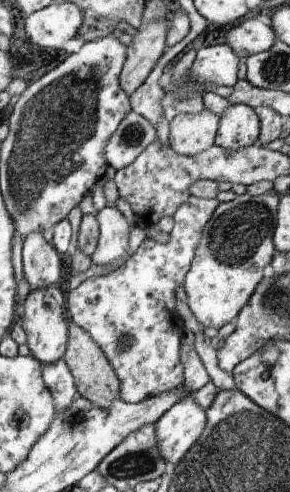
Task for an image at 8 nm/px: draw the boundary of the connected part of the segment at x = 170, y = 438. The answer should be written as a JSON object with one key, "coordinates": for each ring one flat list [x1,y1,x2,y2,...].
{"coordinates":[[190,395,154,423,159,455,169,467,176,466,196,445,207,421,207,411]]}

